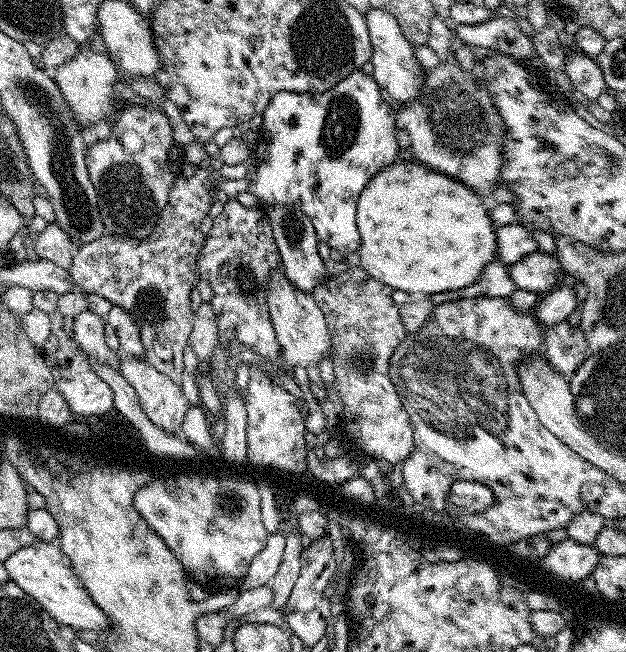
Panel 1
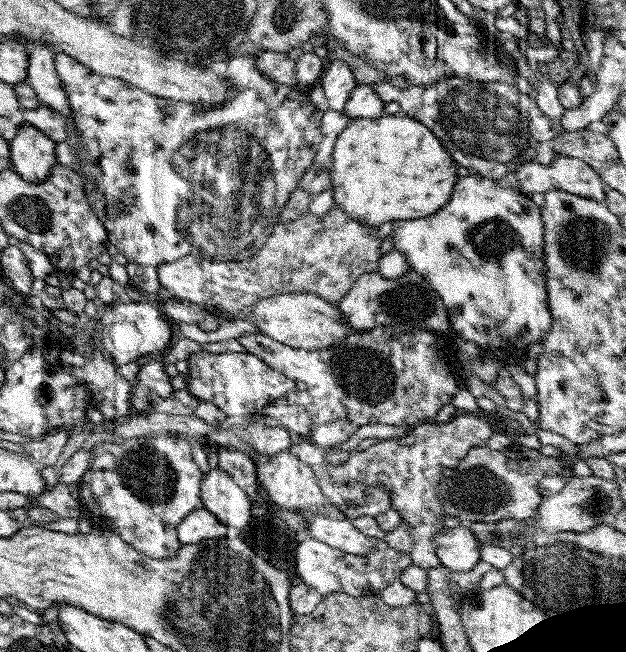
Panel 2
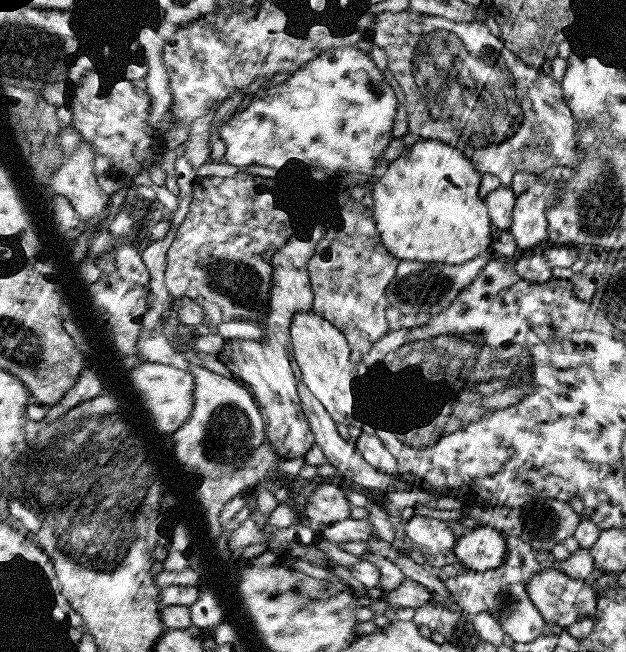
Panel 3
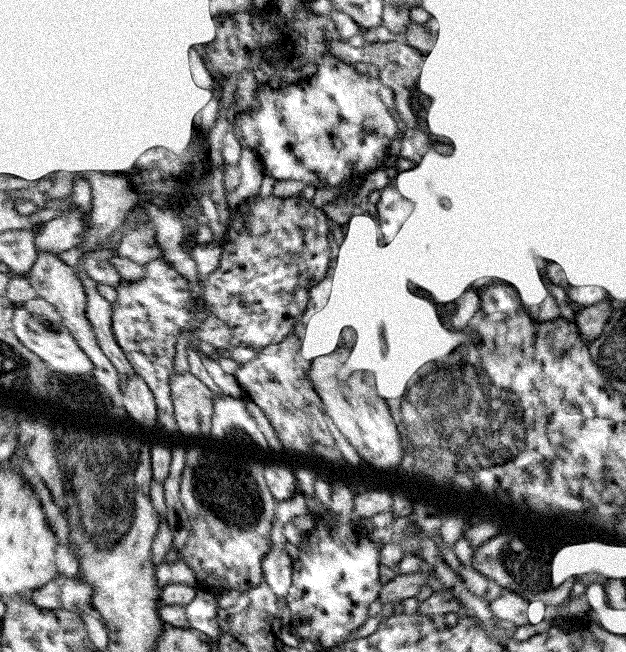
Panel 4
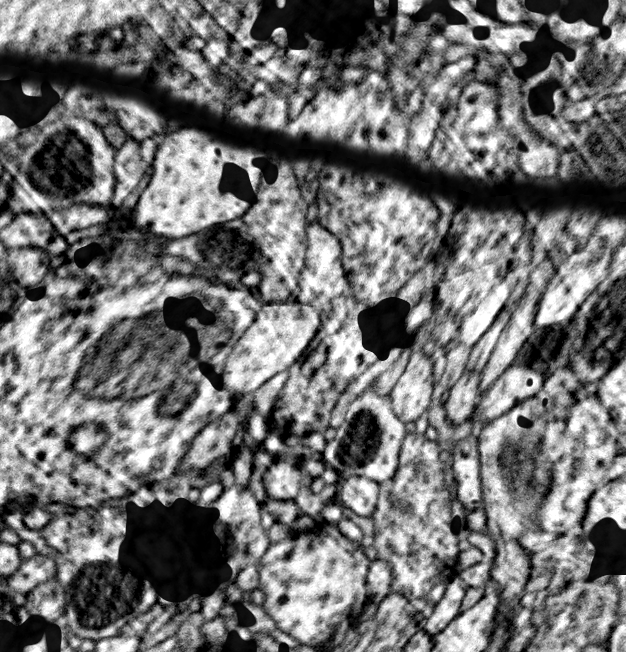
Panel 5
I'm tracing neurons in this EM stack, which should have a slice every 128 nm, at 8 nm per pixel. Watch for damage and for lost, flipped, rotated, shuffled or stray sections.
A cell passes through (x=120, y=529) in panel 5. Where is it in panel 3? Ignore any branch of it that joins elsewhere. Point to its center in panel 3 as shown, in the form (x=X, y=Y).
(x=504, y=592)

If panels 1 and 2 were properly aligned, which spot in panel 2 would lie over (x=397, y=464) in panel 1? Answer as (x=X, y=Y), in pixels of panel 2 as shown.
(x=156, y=273)

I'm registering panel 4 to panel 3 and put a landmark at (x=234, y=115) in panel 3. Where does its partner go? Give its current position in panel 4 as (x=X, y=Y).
(x=262, y=116)

